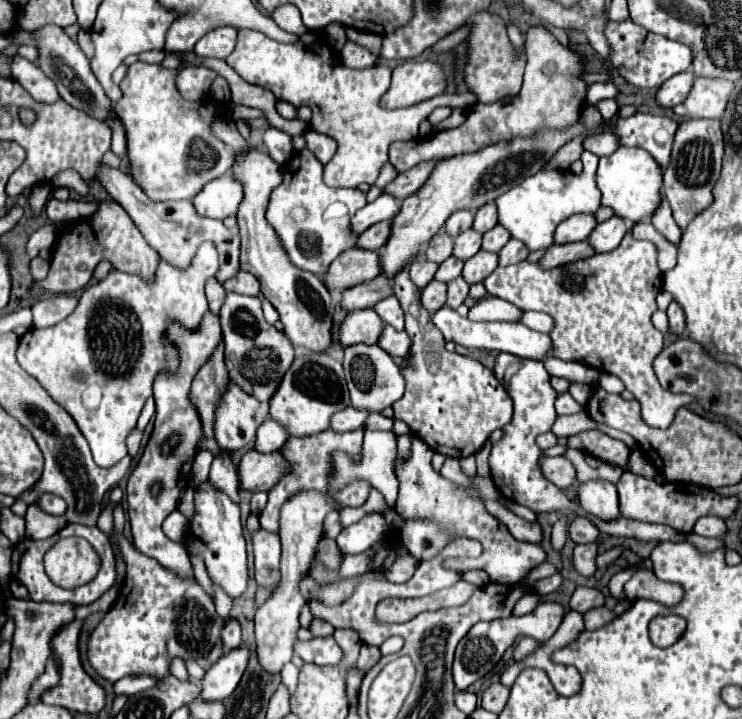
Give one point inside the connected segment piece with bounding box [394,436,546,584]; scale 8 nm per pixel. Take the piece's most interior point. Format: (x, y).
(423, 493)

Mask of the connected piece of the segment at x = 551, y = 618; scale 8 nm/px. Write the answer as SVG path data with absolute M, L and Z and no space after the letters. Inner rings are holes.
M542 601L536 610L524 616L508 616L508 618L500 618L500 620L474 624L474 628L458 642L458 648L456 648L456 658L454 658L454 666L452 666L452 676L454 676L456 688L466 690L470 684L474 684L482 676L486 676L498 664L498 660L502 658L506 648L512 646L512 642L518 636L532 636L540 642L550 640L550 636L558 630L563 618L564 608L558 602Z

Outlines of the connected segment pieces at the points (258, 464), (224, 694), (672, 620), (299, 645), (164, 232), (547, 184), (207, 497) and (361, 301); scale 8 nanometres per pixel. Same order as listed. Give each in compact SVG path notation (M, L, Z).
M252 448L240 460L240 488L248 492L268 492L290 472L292 464L282 456L282 452L276 450L262 454Z
M240 646L238 650L226 652L204 676L202 680L202 692L200 698L204 702L220 702L228 698L234 688L238 686L246 664L248 664L250 650L246 646Z
M678 615L656 616L649 624L649 636L656 646L670 646L686 630L686 620Z
M312 638L308 642L296 642L296 654L304 662L312 664L340 664L344 654L334 638Z
M102 166L102 170L98 172L98 180L110 192L110 196L130 214L130 218L134 220L138 230L144 234L146 242L162 258L170 260L170 264L174 264L174 266L188 266L190 258L194 256L194 250L198 248L198 242L212 240L218 246L218 254L220 254L220 270L216 274L218 282L224 282L224 280L236 276L236 272L240 270L240 266L238 266L240 236L232 234L220 220L212 220L212 218L200 216L190 200L154 202L154 200L150 200L144 194L144 190L128 174L124 174L122 170L110 170L106 166Z
M584 150L581 161L581 174L572 174L570 170L540 170L538 174L522 180L518 186L496 198L498 222L510 230L512 238L522 240L530 248L530 252L552 246L554 230L566 218L582 212L594 214L600 208L600 190L596 188L595 182L599 157Z
M210 482L202 484L194 496L196 514L188 526L186 546L190 554L196 554L204 560L206 570L214 584L220 584L232 598L244 594L248 586L248 566L246 566L246 540L240 522L240 508L234 506L226 498L226 494L218 494Z
M382 274L370 282L364 282L364 284L358 284L354 288L344 290L342 292L342 308L346 308L346 310L372 308L378 300L384 300L392 294L394 294L392 280Z

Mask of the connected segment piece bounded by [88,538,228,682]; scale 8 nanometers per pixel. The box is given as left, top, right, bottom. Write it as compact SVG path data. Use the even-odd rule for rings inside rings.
M120 538L120 552L128 564L122 590L116 604L104 614L98 628L88 638L88 662L96 670L96 674L100 674L108 682L116 682L124 676L152 676L160 682L170 676L170 662L174 658L202 660L206 654L210 654L228 622L228 618L216 614L210 594L206 594L196 580L182 578L156 560L138 554L124 538Z

